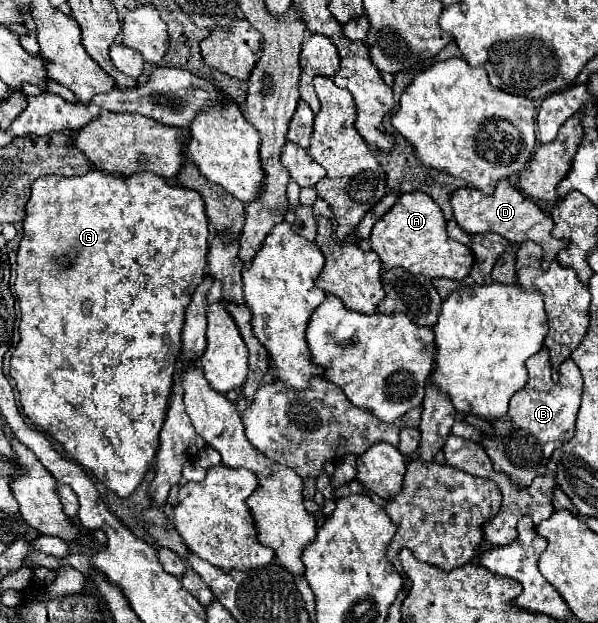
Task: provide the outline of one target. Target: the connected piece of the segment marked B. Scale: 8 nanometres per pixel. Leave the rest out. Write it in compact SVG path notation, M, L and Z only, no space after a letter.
M547 348L539 350L535 356L527 360L529 382L521 388L519 394L511 396L509 410L505 416L507 426L493 426L493 436L483 434L481 446L491 458L493 470L503 472L511 478L511 482L519 488L527 488L535 476L545 474L547 462L553 450L561 448L571 440L575 432L575 418L581 404L581 372L573 364L573 360L565 360L559 366L559 380L551 380L551 364Z

